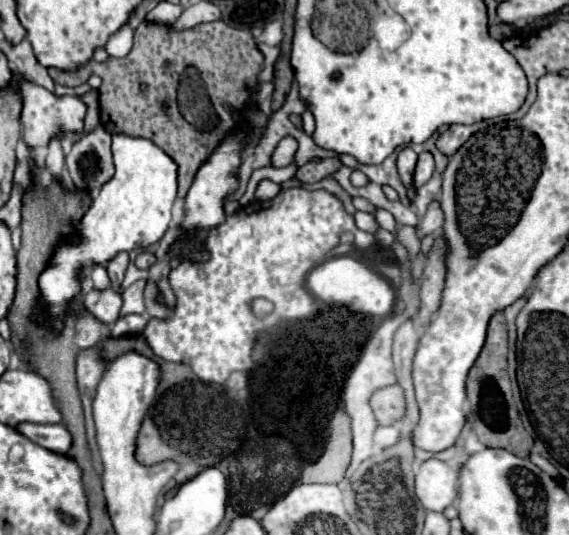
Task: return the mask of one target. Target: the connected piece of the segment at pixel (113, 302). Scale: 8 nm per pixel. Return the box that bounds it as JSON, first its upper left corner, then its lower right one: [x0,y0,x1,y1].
[84,287,122,323]

